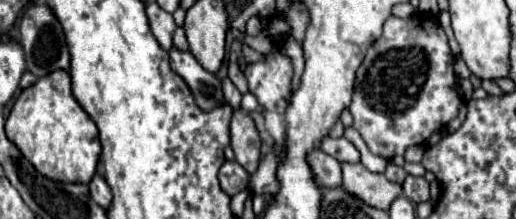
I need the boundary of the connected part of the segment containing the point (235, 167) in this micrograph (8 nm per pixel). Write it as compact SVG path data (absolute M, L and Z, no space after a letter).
M226 161L220 167L220 187L224 193L228 193L230 197L244 191L248 187L248 173L244 171L244 167L240 167L236 161Z

